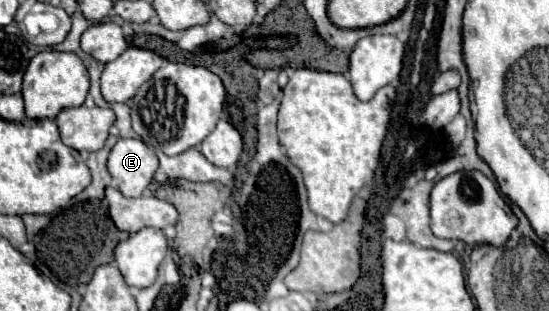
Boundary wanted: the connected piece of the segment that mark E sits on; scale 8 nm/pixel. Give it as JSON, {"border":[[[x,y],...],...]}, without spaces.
{"border":[[[118,139],[106,165],[122,195],[140,197],[158,169],[158,157],[140,139]]]}

